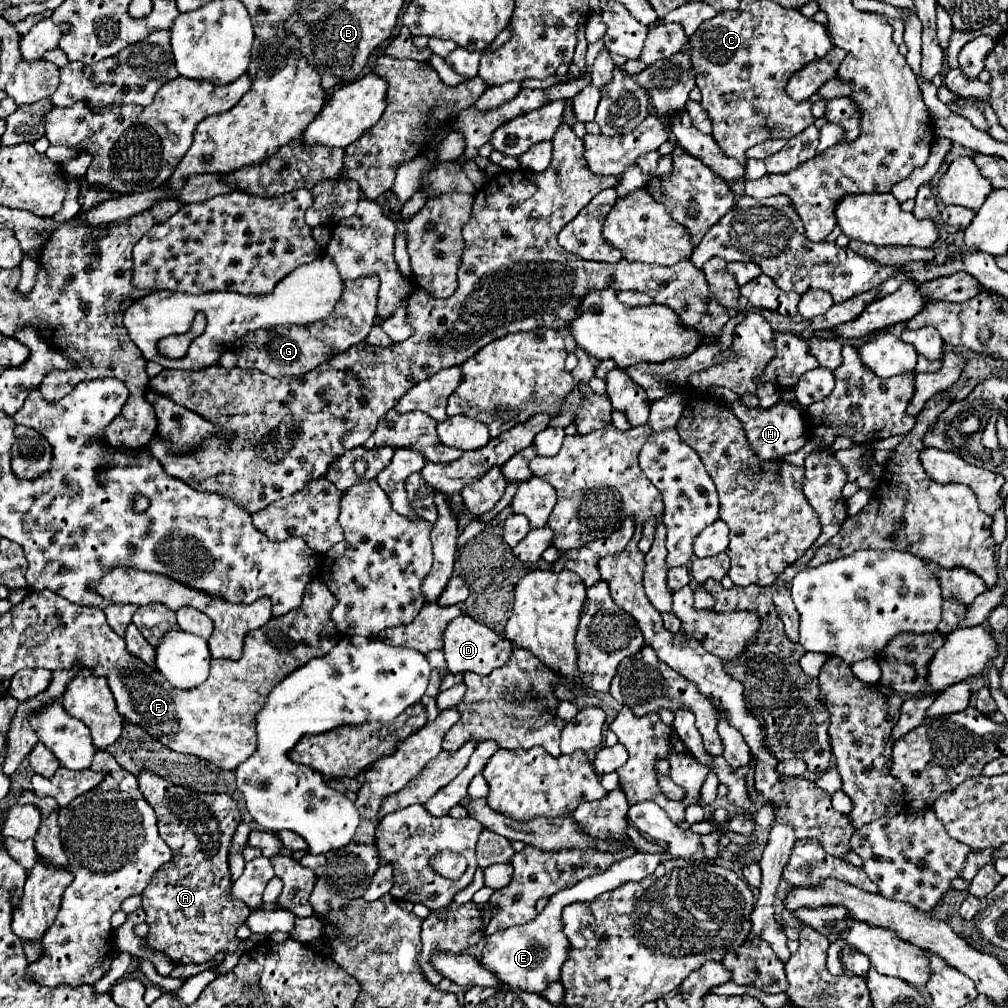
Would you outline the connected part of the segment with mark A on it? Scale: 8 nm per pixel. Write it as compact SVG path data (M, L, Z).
M150 770L138 774L138 784L144 800L148 800L156 812L160 836L174 854L142 892L148 946L166 954L174 964L204 964L212 960L216 952L232 954L242 942L236 938L236 930L250 914L250 908L242 900L228 896L232 890L228 848L242 820L236 800L228 794L202 794L170 784L170 780Z

